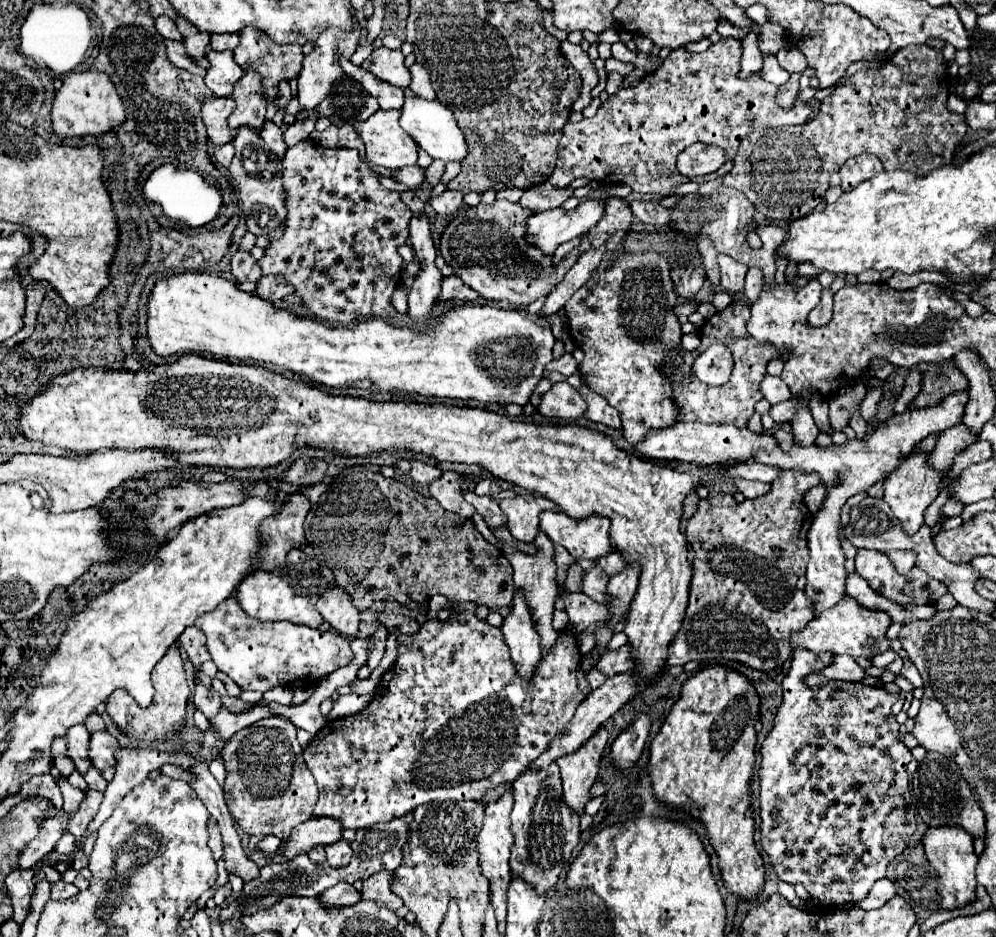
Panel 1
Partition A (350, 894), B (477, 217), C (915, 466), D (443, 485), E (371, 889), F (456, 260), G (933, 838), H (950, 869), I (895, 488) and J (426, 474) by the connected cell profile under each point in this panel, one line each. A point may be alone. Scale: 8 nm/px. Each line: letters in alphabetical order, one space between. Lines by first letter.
A
B F
C I
D
E
G H
J

